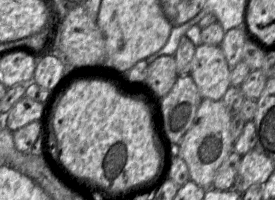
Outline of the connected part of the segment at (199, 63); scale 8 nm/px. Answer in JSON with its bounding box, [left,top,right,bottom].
[190,43,231,99]

